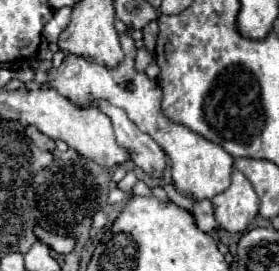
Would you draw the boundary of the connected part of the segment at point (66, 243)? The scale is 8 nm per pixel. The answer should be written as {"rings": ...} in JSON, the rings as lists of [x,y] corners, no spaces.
{"rings":[[[40,226],[34,228],[34,234],[38,236],[40,242],[52,246],[58,254],[70,254],[72,248],[74,248],[74,240],[72,240],[72,238],[68,238],[68,236],[58,236],[58,234],[52,234],[52,232],[46,232],[46,230],[40,228]]]}

